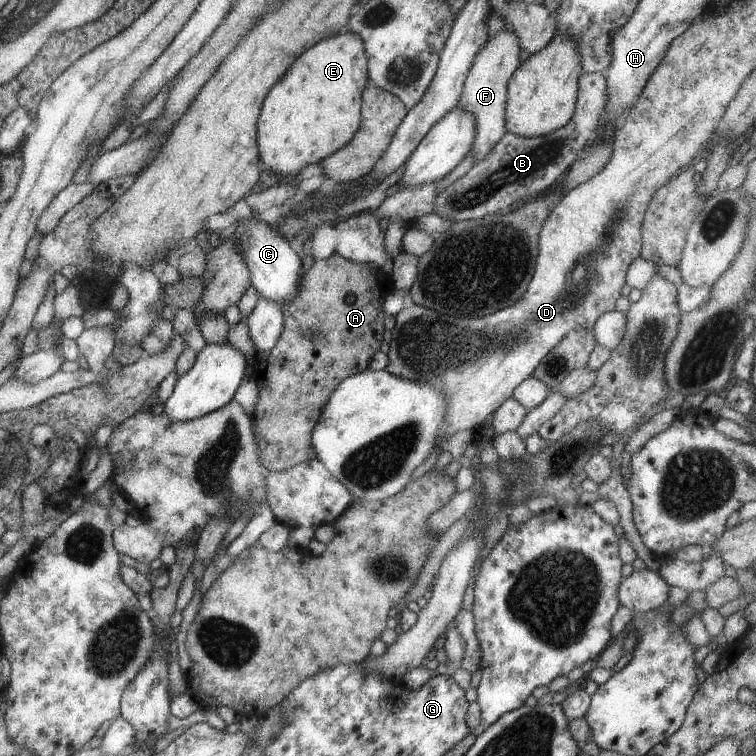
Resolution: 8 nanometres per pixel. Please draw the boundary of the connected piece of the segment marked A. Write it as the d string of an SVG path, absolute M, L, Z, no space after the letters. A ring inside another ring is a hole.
M338 253L326 257L324 260L316 259L301 278L298 296L290 304L283 306L283 329L277 345L274 346L272 351L258 353L258 357L254 363L255 374L252 378L258 384L259 399L251 415L251 423L260 450L260 462L262 462L262 466L266 467L269 472L286 472L286 470L290 470L292 466L296 466L300 462L312 462L312 460L318 459L316 448L314 448L314 444L312 443L312 430L318 424L328 398L338 388L338 385L346 377L368 369L372 356L374 356L375 352L380 351L385 332L384 320L387 317L383 311L383 302L393 289L389 271L382 270L374 263L357 263L356 261L348 260Z

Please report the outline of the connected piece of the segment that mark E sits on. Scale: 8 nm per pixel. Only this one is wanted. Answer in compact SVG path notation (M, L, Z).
M348 32L324 38L286 70L264 99L258 119L257 145L262 168L272 170L280 181L296 180L304 167L320 163L352 140L361 123L363 90L370 83L365 46L358 34Z

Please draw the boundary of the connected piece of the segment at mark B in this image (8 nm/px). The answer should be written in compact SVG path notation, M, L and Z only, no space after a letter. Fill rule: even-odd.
M582 72L578 78L576 100L570 122L558 131L541 137L504 134L482 160L435 196L434 213L453 223L481 219L510 210L514 208L514 202L528 196L532 198L550 188L560 174L564 176L583 149L595 140L595 131L607 106L605 73Z

